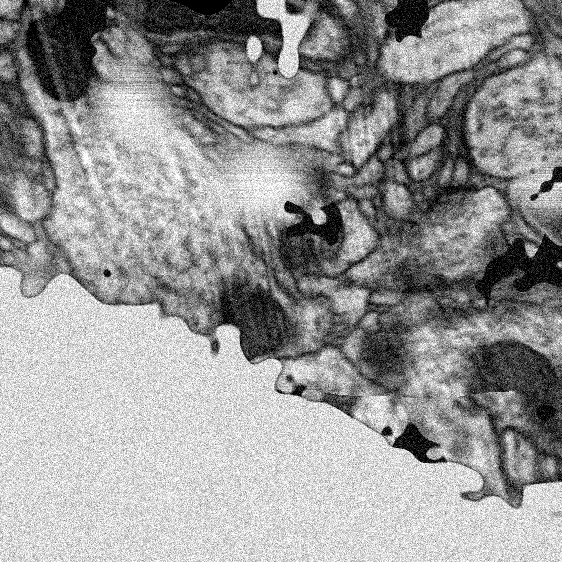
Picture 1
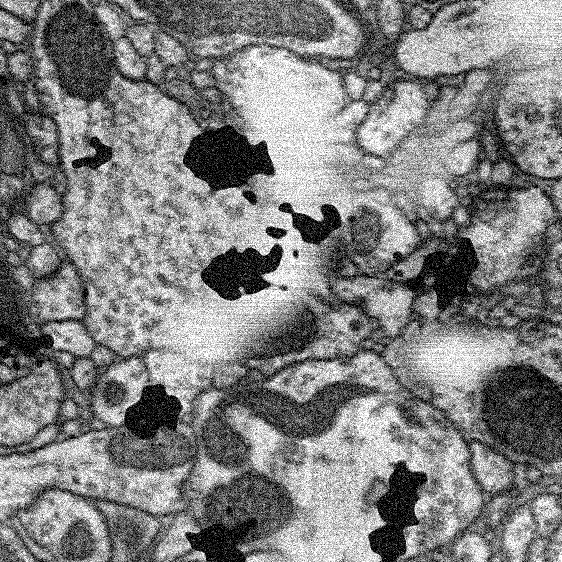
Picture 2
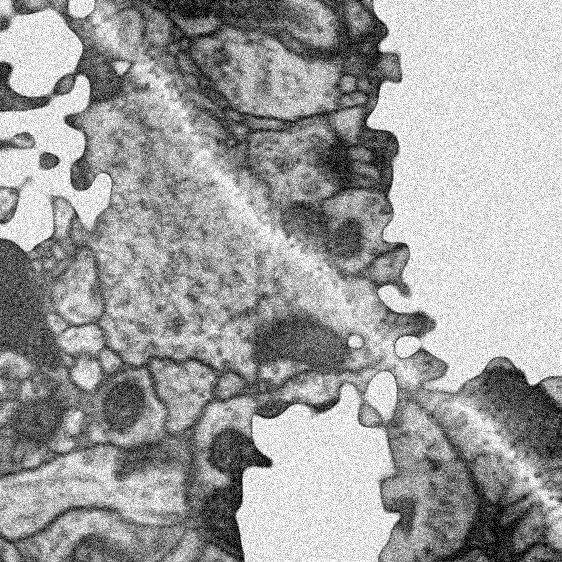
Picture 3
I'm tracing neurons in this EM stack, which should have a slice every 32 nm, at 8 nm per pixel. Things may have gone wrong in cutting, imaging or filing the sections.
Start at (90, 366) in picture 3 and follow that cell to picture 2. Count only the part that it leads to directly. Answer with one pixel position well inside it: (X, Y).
(84, 373)

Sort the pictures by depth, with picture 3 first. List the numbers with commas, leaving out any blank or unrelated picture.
3, 1, 2

